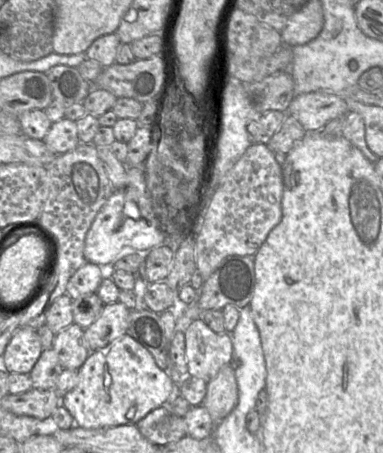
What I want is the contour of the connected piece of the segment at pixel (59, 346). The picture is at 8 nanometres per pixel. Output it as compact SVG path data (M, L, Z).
M73 323L57 333L53 341L60 364L64 369L79 370L91 353L84 337L85 329Z

